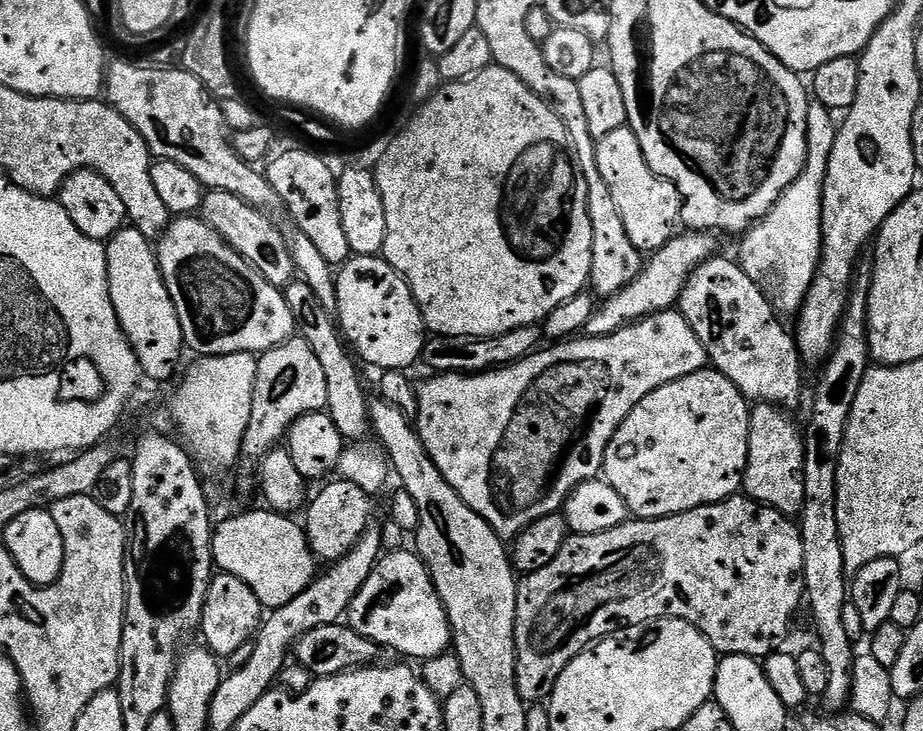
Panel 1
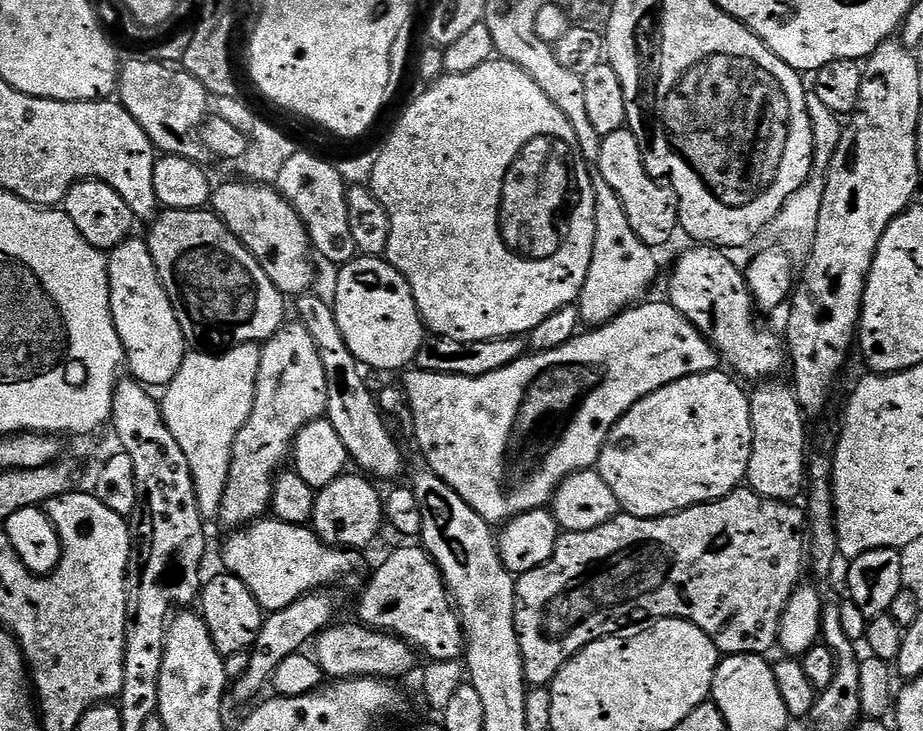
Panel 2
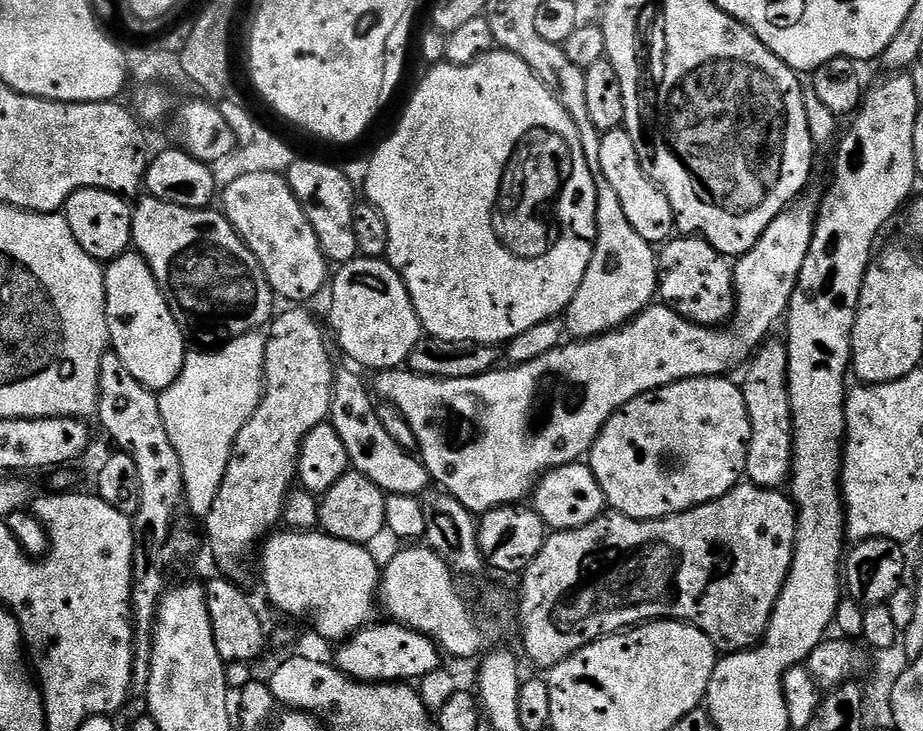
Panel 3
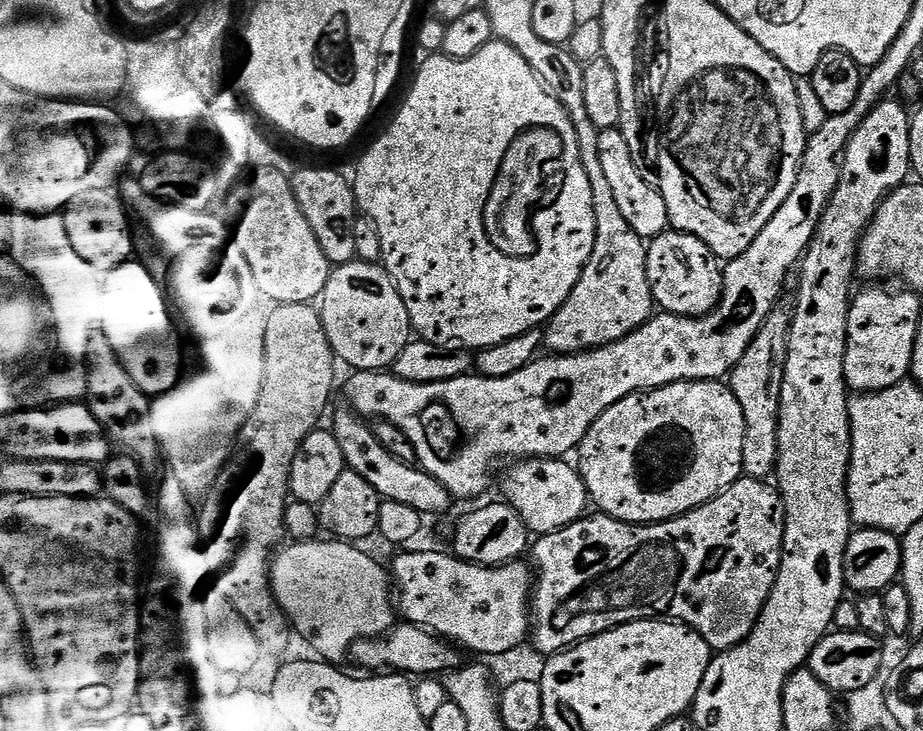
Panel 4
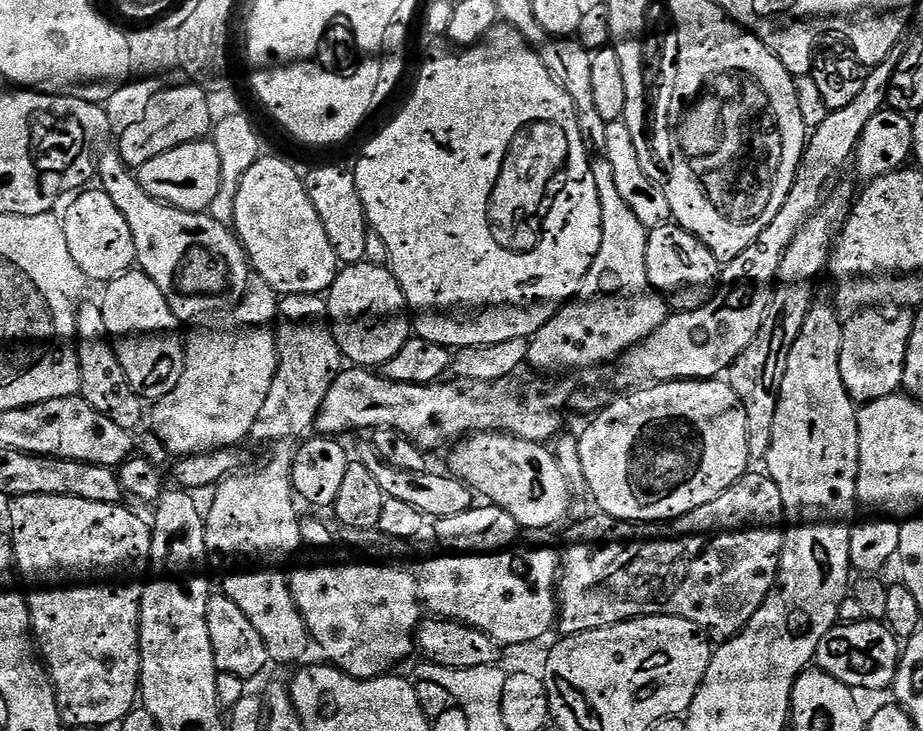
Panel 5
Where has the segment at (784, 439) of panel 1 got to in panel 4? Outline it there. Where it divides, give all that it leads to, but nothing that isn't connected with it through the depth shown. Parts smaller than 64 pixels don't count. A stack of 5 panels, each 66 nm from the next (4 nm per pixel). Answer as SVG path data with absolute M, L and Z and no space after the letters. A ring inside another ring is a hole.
M765 326L761 328L759 334L756 336L756 341L746 350L746 354L742 359L740 359L740 364L738 367L733 370L730 374L730 387L732 389L732 393L736 395L738 398L738 402L742 406L742 414L744 415L744 421L746 422L746 442L744 443L744 450L742 452L742 458L744 462L744 476L752 476L755 480L763 480L765 478L771 477L776 470L776 459L778 458L778 454L780 453L780 447L778 446L778 432L780 430L780 395L782 394L782 386L780 385L780 381L782 379L781 365L778 363L778 356L776 360L776 340L772 337L771 327Z

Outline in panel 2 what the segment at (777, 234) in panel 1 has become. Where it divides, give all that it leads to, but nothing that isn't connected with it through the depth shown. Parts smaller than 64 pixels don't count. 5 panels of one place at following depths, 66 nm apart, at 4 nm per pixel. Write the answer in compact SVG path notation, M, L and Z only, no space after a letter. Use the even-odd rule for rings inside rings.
M809 94L806 98L806 110L810 114L812 133L814 134L814 154L812 155L812 169L806 178L806 182L786 201L782 210L776 215L774 229L784 240L811 241L816 234L818 226L818 210L822 206L822 194L826 190L826 178L828 167L838 150L838 142L842 131L841 117L834 114L834 110L828 109L818 98Z

